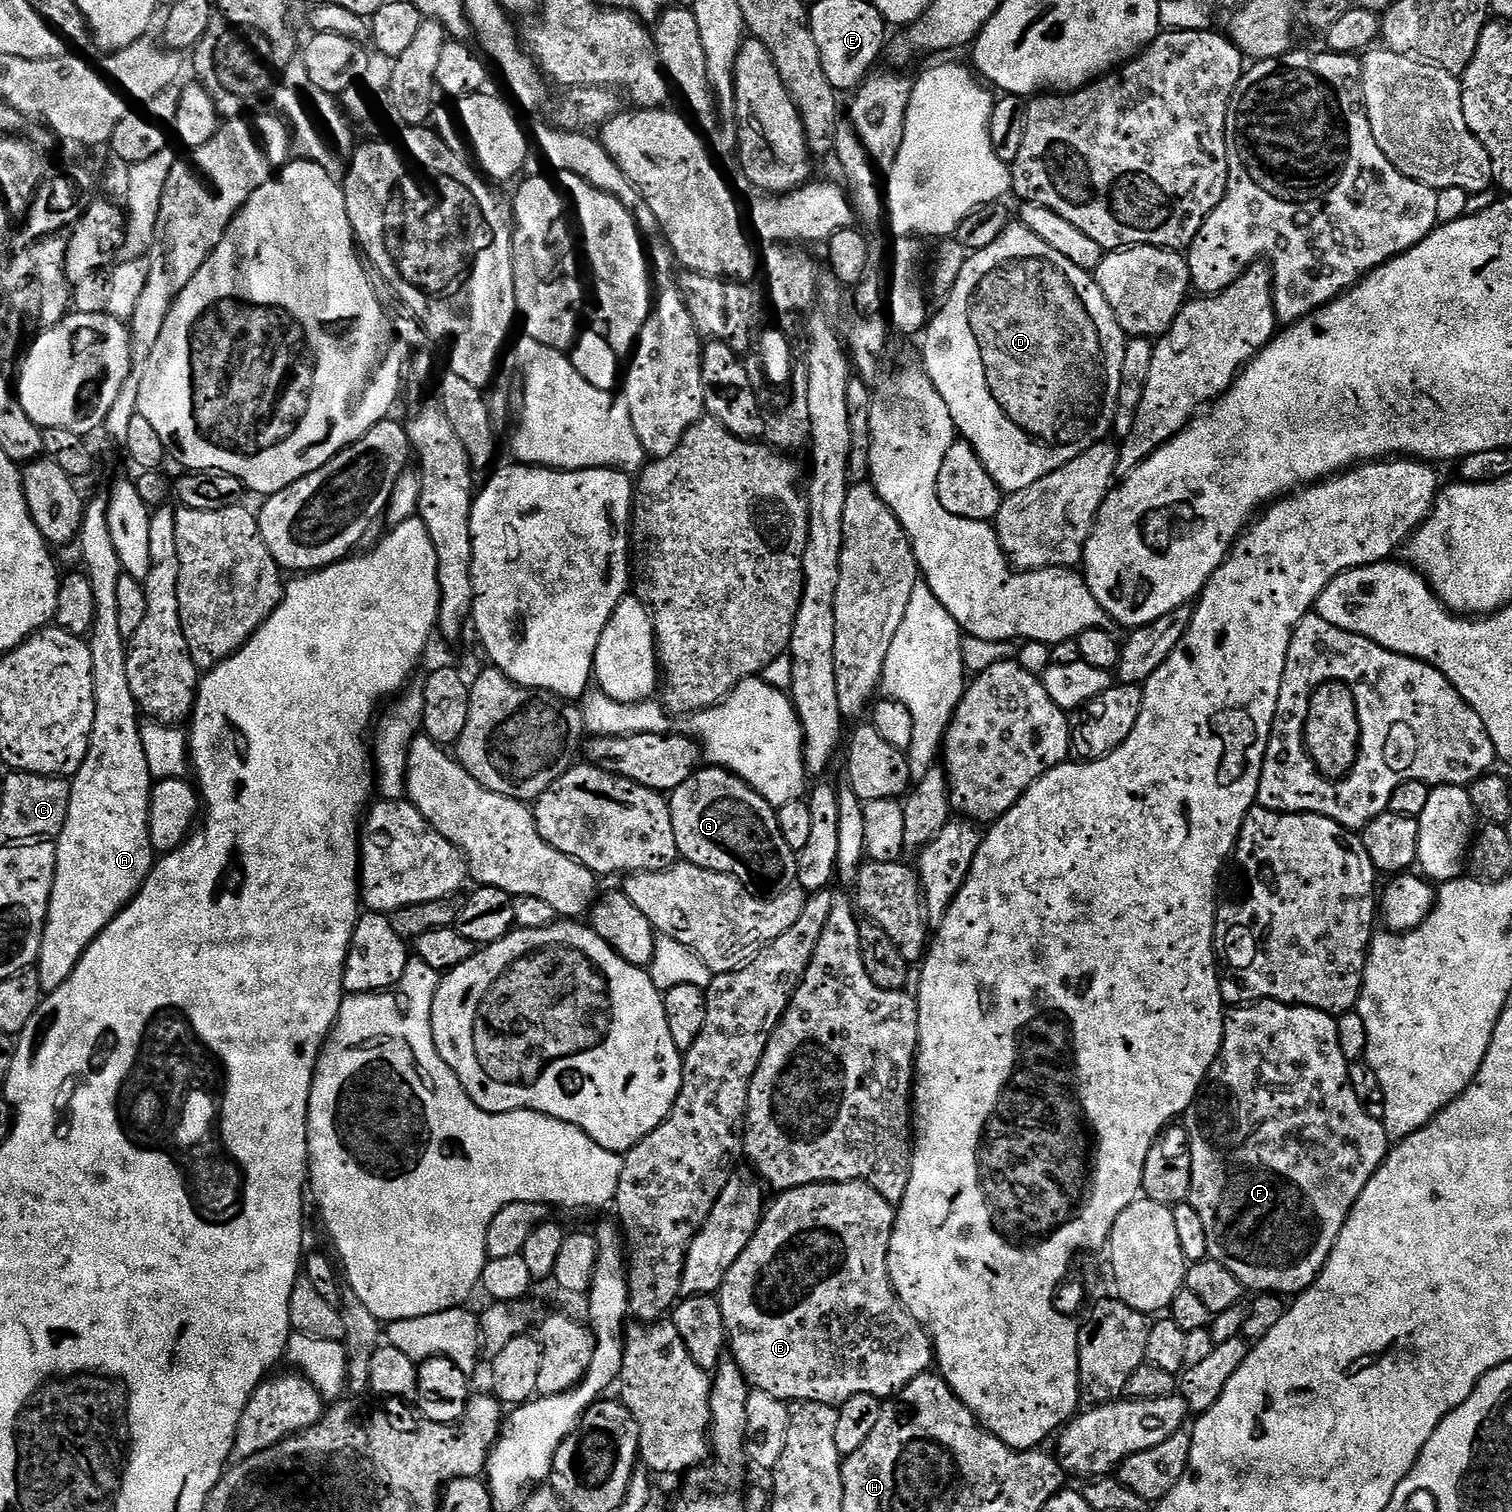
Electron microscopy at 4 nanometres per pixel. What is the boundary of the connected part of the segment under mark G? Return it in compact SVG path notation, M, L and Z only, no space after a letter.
M715 766L701 767L682 786L678 786L670 794L668 809L674 822L674 838L676 851L687 863L721 872L749 886L765 884L768 890L783 890L797 883L797 852L786 846L786 838L782 838L782 830L778 830L776 809L771 808L762 797L733 772Z

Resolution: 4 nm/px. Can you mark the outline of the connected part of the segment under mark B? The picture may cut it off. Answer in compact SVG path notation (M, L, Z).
M863 1182L846 1184L807 1184L801 1188L791 1188L789 1192L779 1193L777 1200L767 1205L763 1218L760 1219L754 1238L750 1238L750 1246L738 1254L738 1262L730 1266L730 1274L722 1282L718 1299L724 1330L730 1341L730 1352L744 1370L749 1385L757 1392L765 1392L785 1402L818 1402L839 1406L846 1398L854 1398L854 1394L874 1394L881 1398L891 1398L899 1394L914 1378L925 1375L928 1367L934 1364L934 1345L928 1329L924 1328L904 1309L896 1292L892 1289L892 1279L888 1273L888 1251L892 1231L896 1229L896 1208L878 1190Z

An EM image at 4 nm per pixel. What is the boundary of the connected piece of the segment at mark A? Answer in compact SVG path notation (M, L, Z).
M107 495L87 501L84 521L80 527L78 542L82 546L82 568L88 573L90 586L94 586L96 617L90 635L88 649L92 655L94 674L94 726L88 743L88 753L82 766L71 777L70 814L66 814L66 826L61 830L56 845L56 877L52 897L48 903L48 917L40 943L40 957L34 965L40 975L45 993L58 990L66 978L78 966L89 946L106 930L106 926L136 897L144 880L152 873L154 849L150 840L148 819L150 798L154 783L150 766L146 766L146 750L142 746L141 721L136 720L138 709L134 694L130 694L130 678L126 678L128 650L126 637L118 630L118 578L122 574L118 562L118 550L110 538Z

